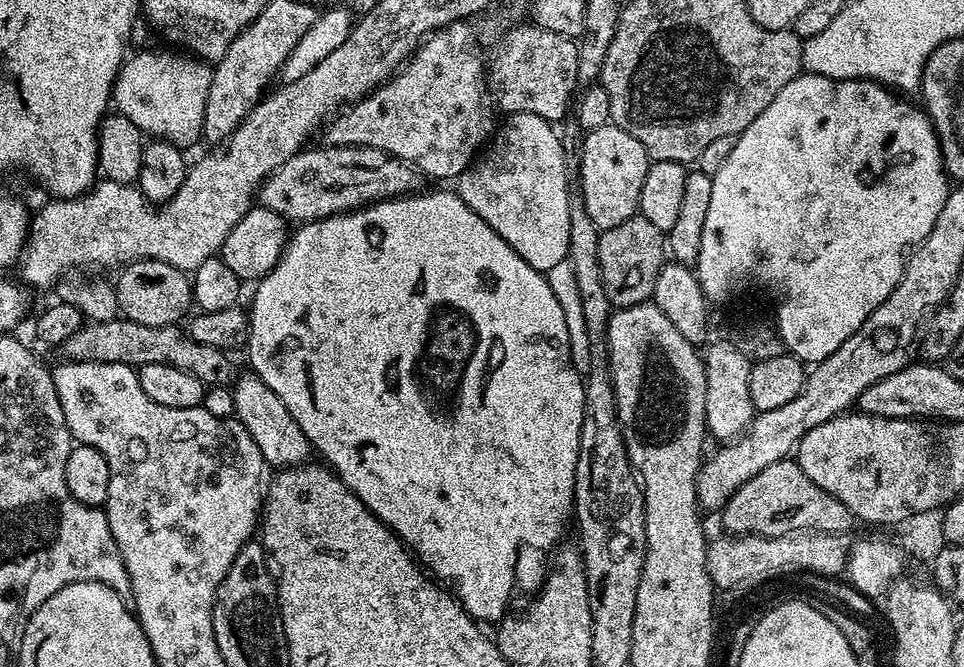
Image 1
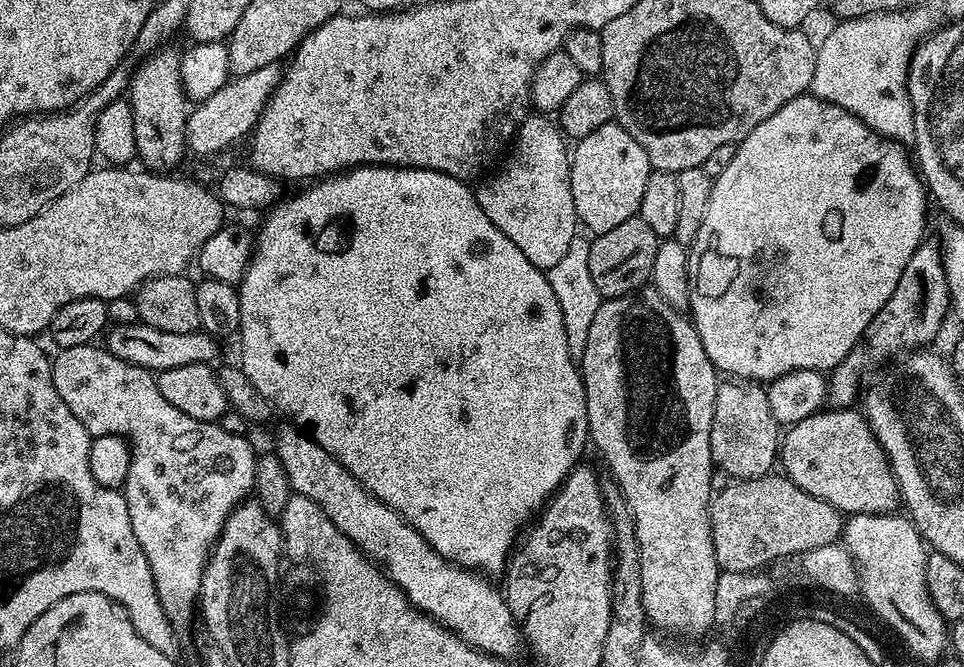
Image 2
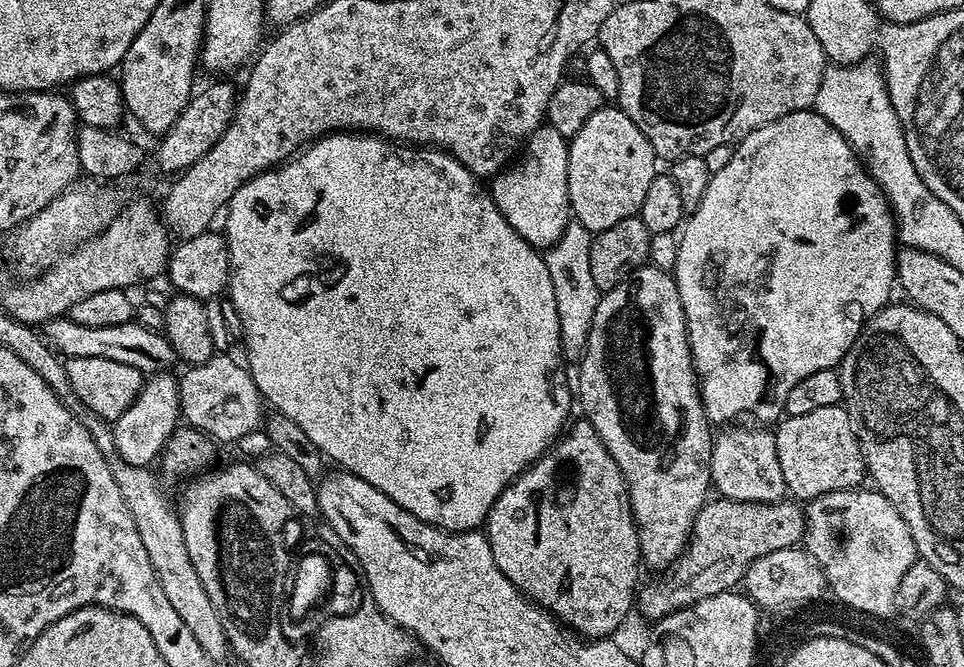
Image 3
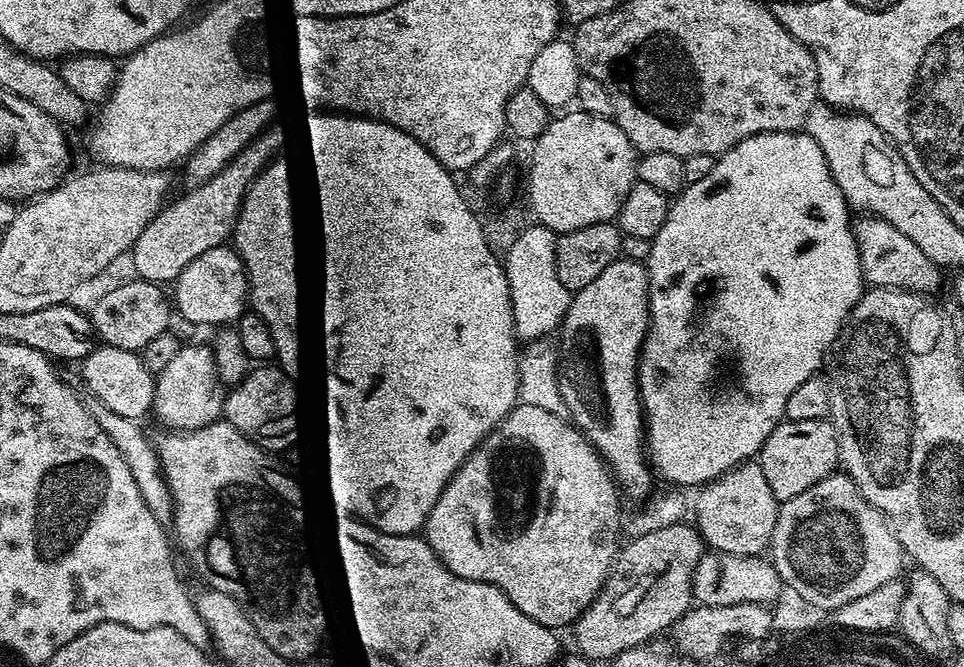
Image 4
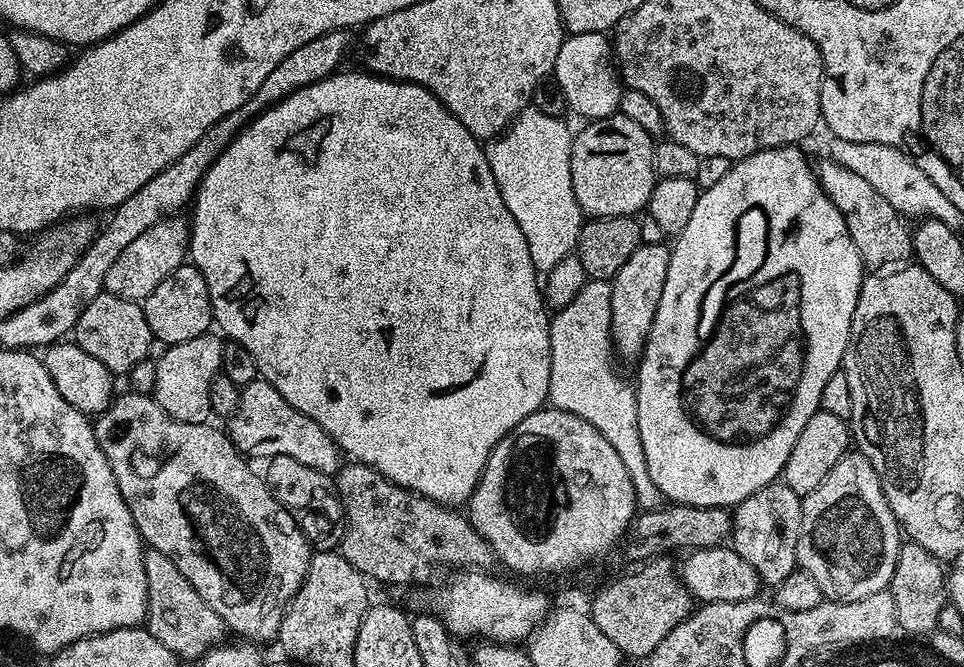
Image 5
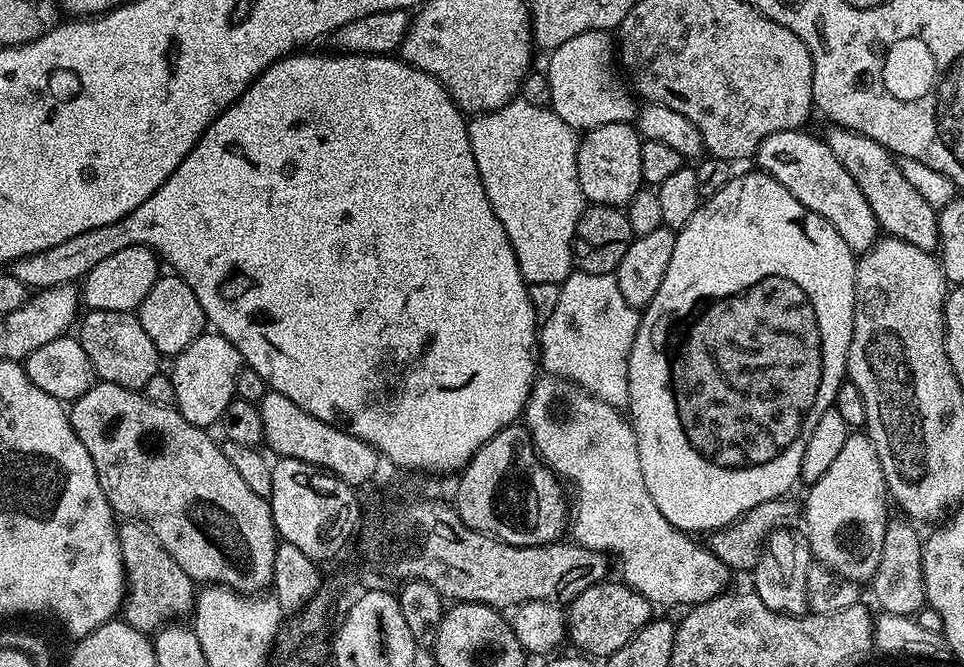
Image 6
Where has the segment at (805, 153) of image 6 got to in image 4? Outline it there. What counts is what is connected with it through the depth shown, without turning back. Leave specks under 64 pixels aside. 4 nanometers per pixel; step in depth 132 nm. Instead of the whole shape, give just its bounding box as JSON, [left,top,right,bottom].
[855,214,941,294]

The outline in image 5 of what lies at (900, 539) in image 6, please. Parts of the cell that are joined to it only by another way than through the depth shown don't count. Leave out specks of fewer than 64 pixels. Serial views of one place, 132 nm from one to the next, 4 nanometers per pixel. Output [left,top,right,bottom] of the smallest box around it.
[890,542,946,637]

